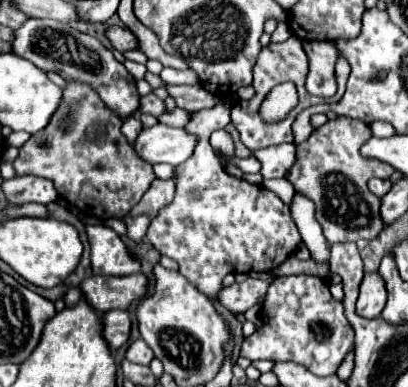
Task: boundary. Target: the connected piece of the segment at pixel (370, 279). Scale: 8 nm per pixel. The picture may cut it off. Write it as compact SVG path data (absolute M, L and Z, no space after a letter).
M367 273L361 283L359 299L357 299L357 315L365 319L379 319L387 301L387 291L383 287L383 277L377 273Z

